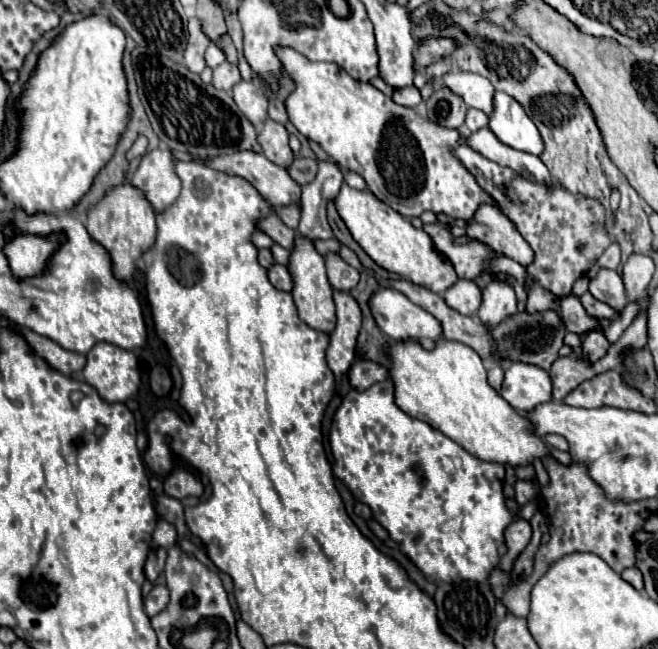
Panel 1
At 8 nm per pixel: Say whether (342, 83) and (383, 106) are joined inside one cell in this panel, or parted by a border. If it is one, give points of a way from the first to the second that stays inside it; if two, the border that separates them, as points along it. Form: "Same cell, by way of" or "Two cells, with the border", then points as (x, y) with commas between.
Same cell, by way of (343, 91), (380, 114)

